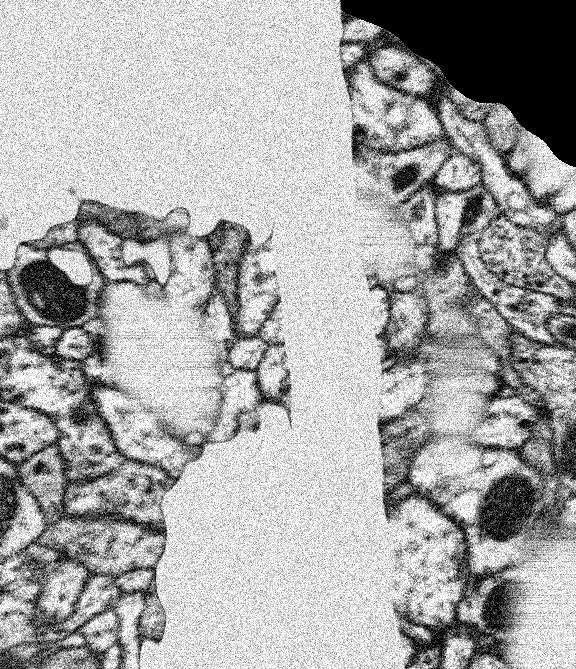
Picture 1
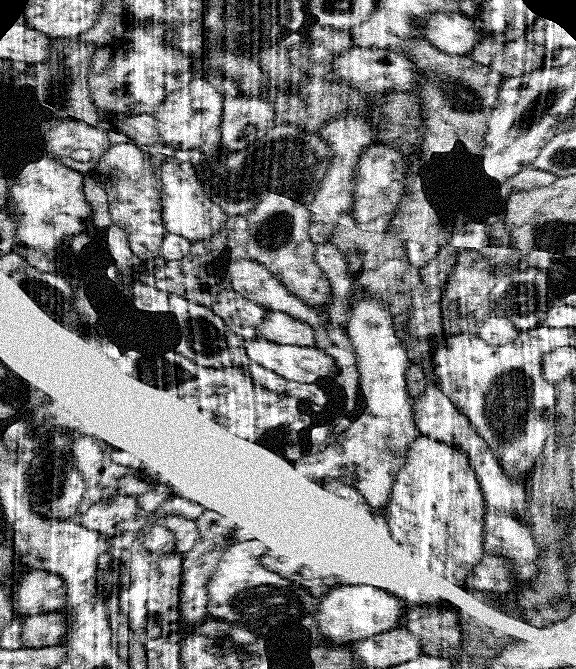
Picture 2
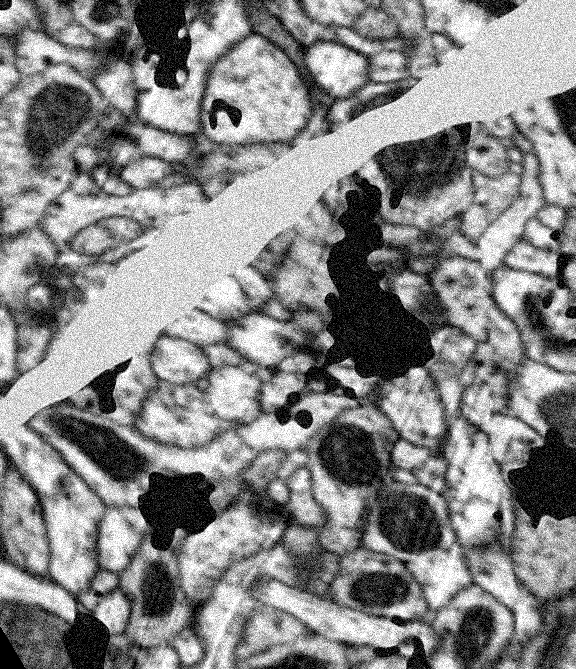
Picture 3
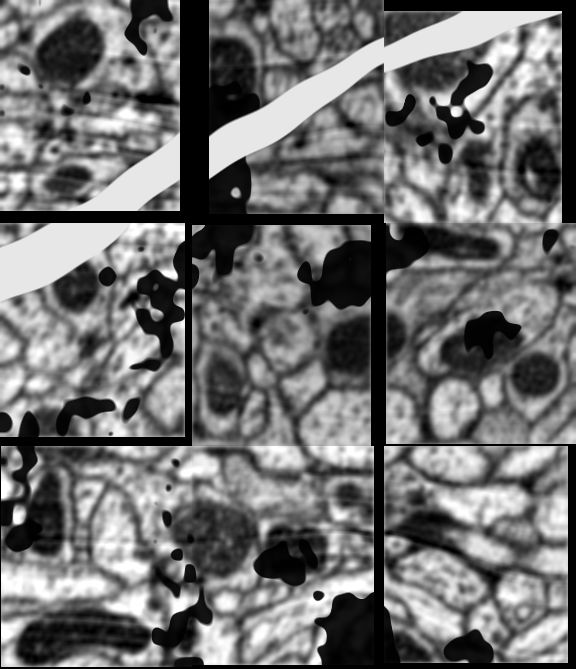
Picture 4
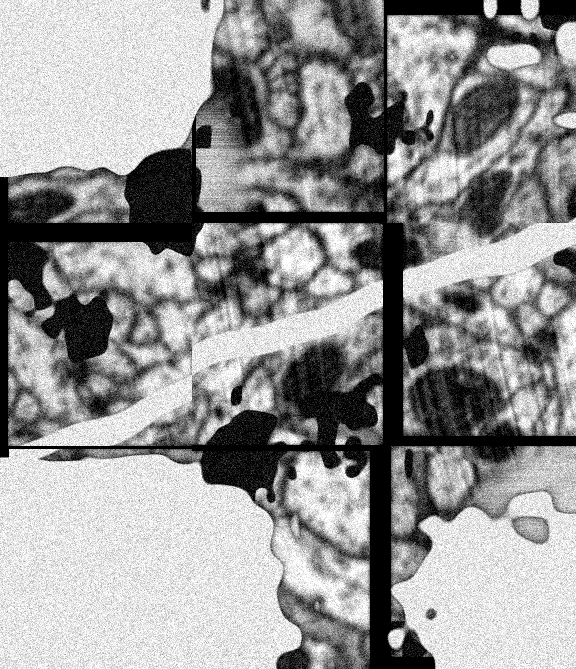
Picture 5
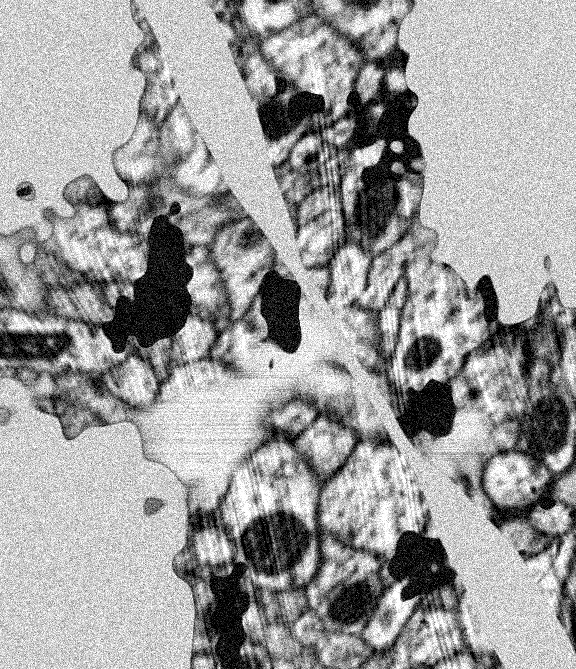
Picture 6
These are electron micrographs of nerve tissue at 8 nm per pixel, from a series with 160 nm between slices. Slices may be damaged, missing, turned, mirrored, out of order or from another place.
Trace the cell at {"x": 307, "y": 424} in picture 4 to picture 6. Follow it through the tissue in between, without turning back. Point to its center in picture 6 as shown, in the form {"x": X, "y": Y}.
{"x": 383, "y": 501}

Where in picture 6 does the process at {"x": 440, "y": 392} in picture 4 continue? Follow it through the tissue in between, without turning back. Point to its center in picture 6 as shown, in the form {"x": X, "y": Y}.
{"x": 518, "y": 479}

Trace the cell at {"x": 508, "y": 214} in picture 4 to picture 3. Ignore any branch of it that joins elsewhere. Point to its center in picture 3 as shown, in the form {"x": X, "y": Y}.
{"x": 523, "y": 255}

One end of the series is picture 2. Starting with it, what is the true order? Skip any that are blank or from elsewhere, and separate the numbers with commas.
2, 6, 1, 3, 5, 4

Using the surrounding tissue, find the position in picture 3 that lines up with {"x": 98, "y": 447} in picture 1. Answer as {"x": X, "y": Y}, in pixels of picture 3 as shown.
{"x": 440, "y": 361}

